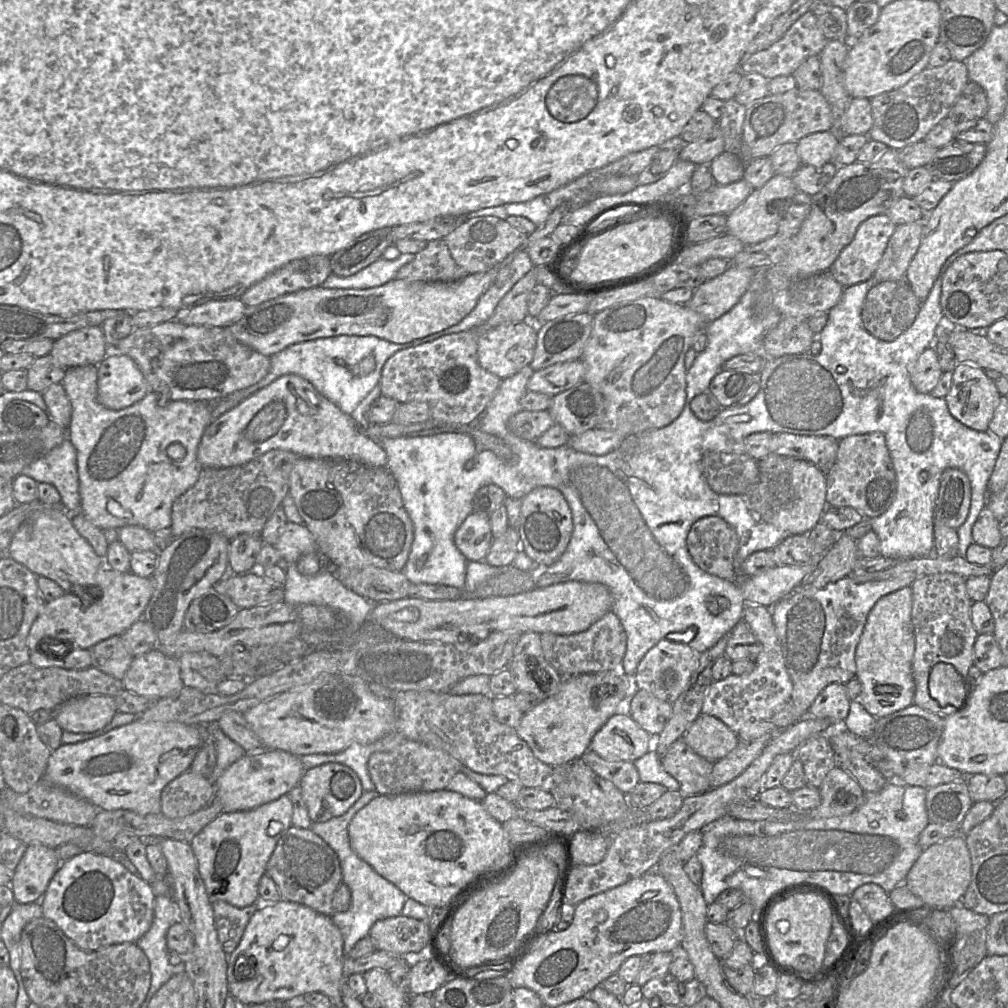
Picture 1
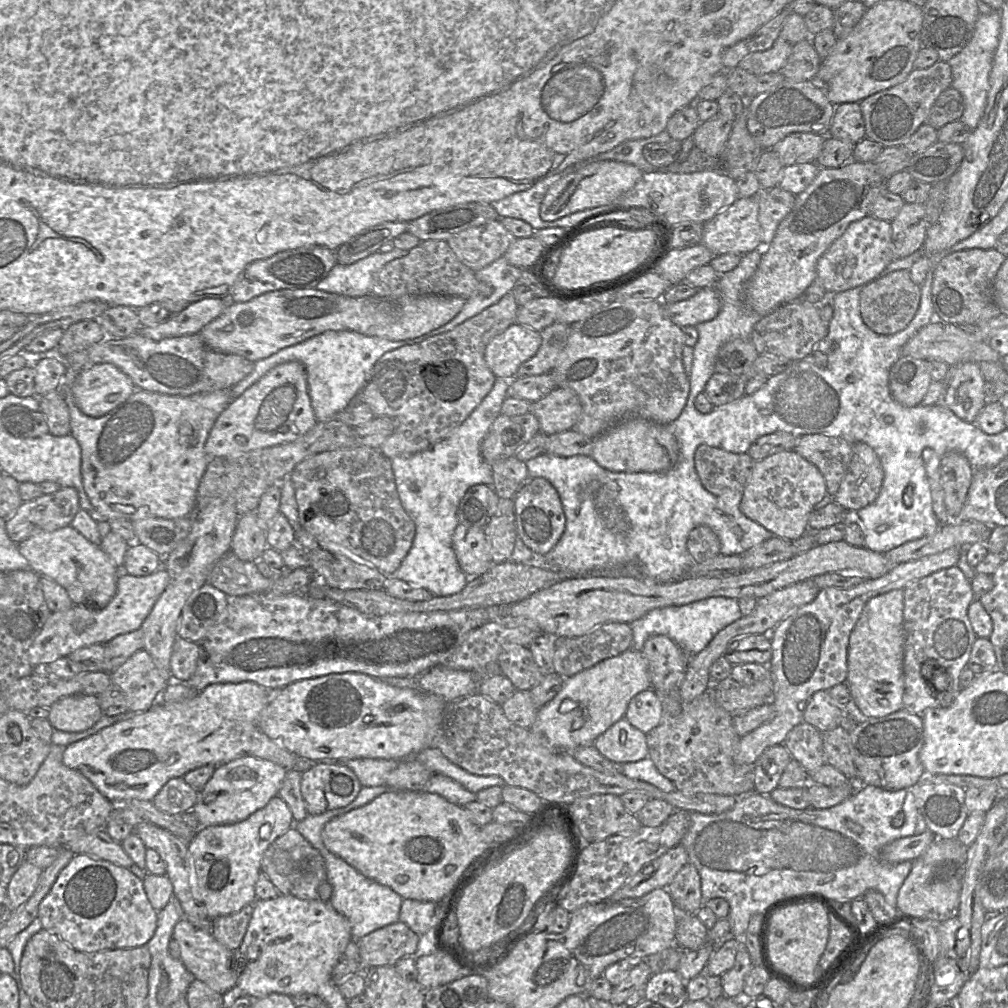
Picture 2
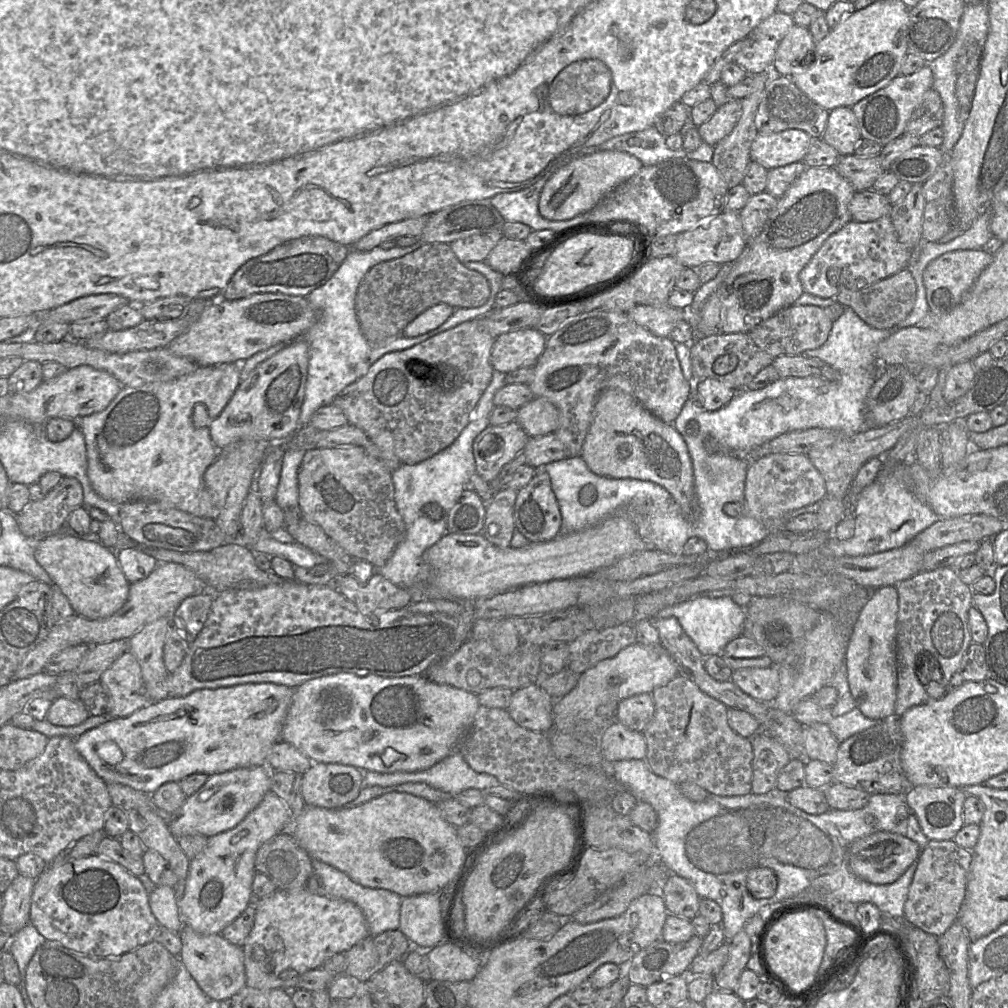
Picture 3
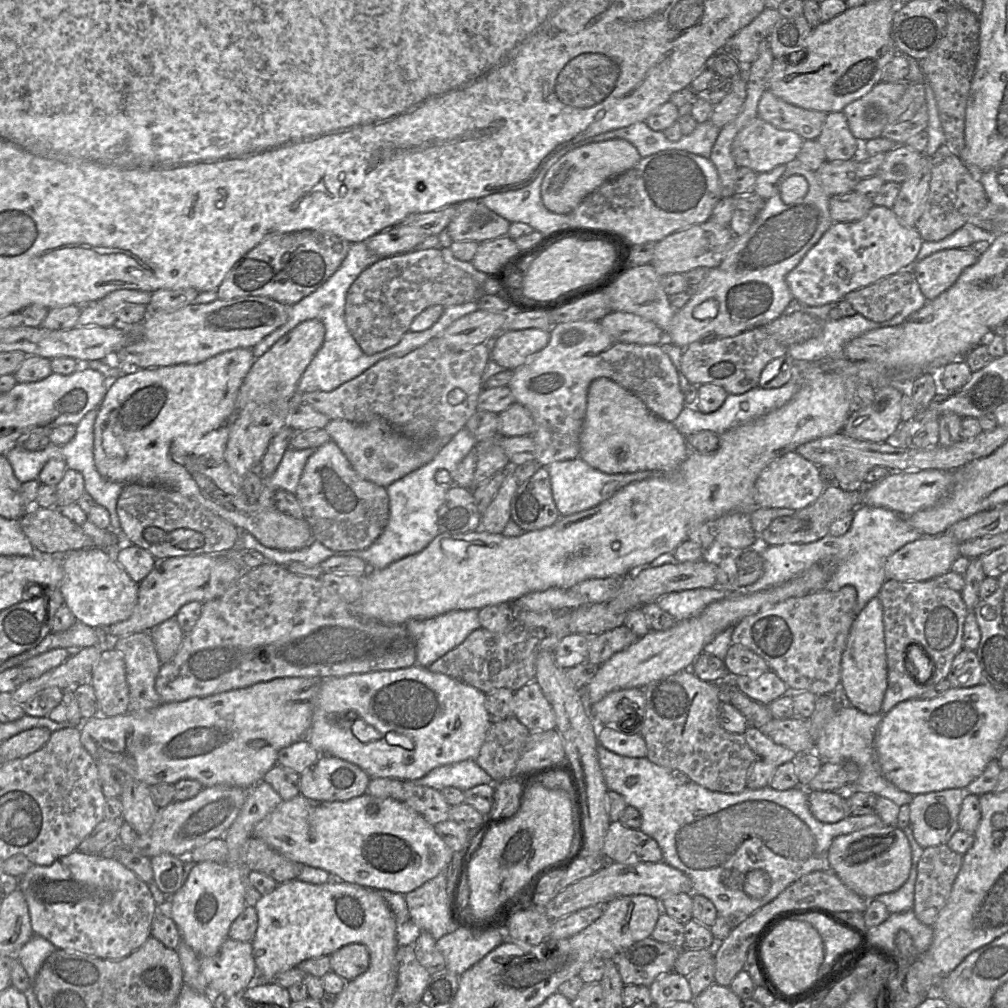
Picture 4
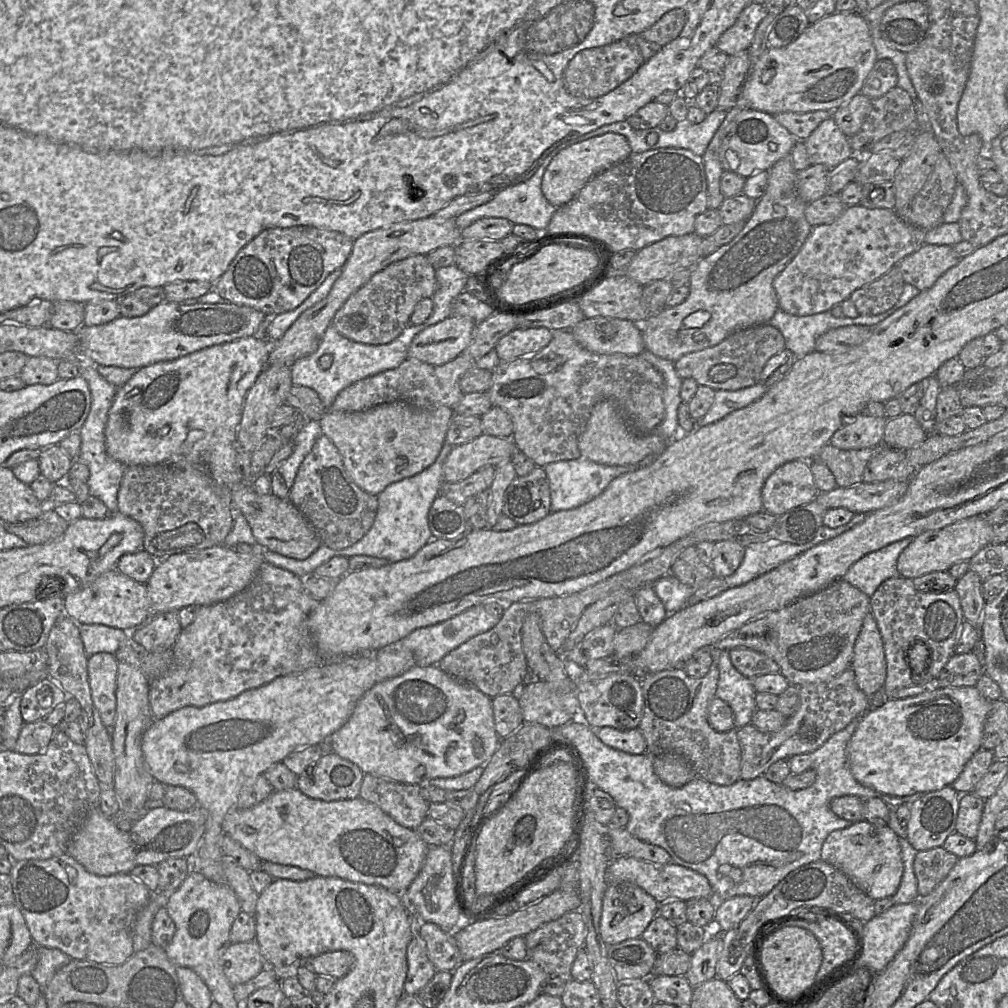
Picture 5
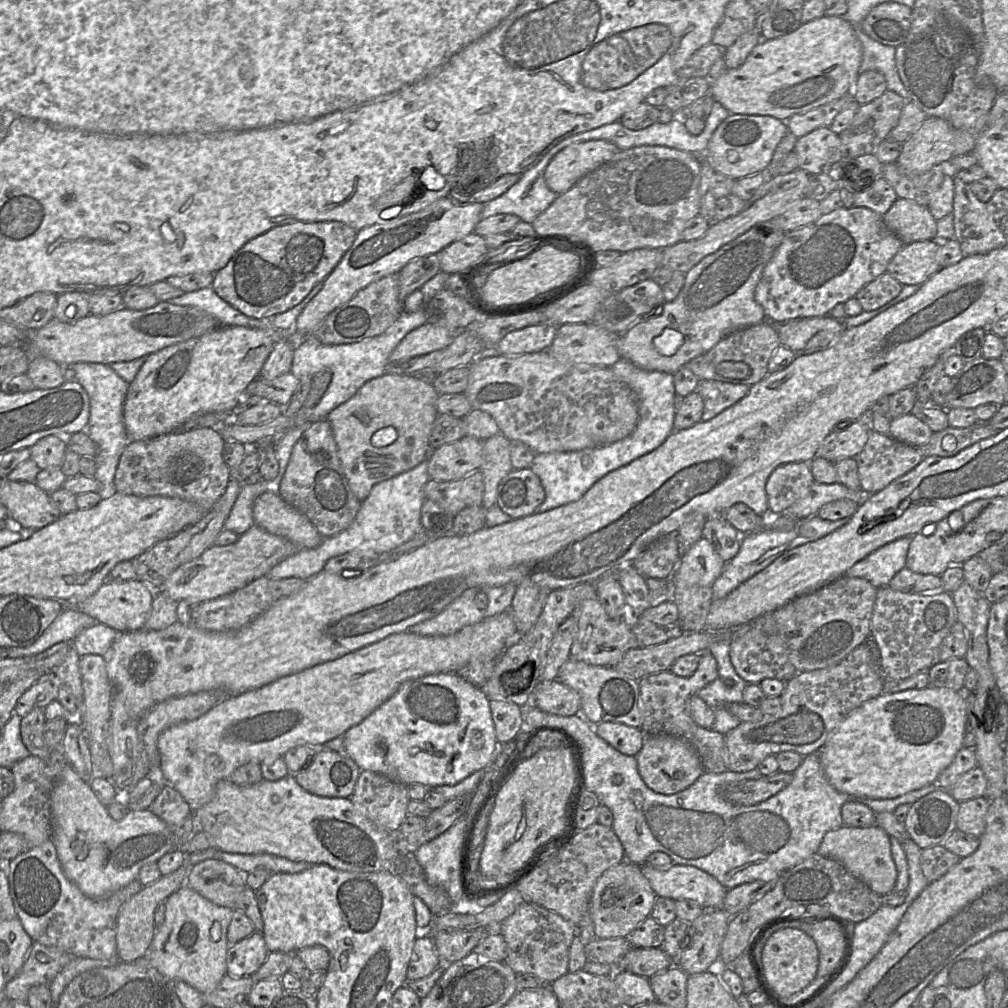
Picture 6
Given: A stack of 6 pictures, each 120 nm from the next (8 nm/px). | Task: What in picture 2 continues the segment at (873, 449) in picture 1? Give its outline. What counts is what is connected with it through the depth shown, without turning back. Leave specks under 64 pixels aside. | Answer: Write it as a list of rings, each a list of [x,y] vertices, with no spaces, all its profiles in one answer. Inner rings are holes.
[[[855,443],[848,471],[833,501],[850,513],[856,513],[877,499],[883,480],[883,467],[873,448],[866,443]]]

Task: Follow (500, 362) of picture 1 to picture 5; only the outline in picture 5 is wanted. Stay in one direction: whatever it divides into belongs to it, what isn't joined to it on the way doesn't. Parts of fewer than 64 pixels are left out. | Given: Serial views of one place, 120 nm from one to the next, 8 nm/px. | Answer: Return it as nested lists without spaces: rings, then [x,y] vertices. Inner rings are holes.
[[[546,327],[515,328],[496,343],[495,351],[501,361],[512,361],[546,347],[553,336]]]

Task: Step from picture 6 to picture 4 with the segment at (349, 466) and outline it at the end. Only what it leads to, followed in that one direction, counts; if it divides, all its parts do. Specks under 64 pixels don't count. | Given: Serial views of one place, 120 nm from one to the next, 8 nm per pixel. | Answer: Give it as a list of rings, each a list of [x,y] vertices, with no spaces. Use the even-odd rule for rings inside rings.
[[[376,418],[357,424],[332,419],[324,427],[331,441],[336,443],[354,471],[363,479],[387,487],[396,480],[429,463],[451,438],[431,437],[417,441],[396,431],[387,421]]]

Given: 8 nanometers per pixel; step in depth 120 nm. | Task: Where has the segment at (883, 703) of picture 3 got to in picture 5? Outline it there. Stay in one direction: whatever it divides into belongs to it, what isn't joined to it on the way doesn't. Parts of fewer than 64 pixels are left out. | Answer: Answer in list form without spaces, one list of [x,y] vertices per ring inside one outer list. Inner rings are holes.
[[[871,612],[864,620],[855,641],[850,667],[855,673],[858,687],[871,697],[884,687],[886,660],[883,640]]]

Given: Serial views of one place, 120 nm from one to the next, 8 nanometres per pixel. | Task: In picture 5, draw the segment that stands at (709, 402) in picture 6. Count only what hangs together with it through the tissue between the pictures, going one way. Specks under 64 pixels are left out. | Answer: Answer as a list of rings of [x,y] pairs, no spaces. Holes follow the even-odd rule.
[[[761,382],[736,391],[716,390],[712,406],[703,417],[695,421],[695,424],[701,427],[714,423],[731,412],[755,402],[766,391],[767,387]]]

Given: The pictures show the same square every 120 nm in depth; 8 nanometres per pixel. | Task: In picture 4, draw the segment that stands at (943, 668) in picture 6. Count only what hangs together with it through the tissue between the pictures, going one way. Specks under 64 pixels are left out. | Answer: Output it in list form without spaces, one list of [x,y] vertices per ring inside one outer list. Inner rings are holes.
[[[963,648],[954,658],[946,679],[953,688],[968,688],[984,683],[976,652]]]

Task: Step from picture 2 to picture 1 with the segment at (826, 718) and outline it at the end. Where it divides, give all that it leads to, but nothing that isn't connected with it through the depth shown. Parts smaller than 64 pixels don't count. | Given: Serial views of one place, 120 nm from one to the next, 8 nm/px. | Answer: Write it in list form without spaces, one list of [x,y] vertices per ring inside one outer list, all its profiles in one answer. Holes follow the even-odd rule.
[[[831,683],[818,694],[808,710],[808,715],[827,719],[833,725],[842,725],[848,715],[850,702],[845,685]]]

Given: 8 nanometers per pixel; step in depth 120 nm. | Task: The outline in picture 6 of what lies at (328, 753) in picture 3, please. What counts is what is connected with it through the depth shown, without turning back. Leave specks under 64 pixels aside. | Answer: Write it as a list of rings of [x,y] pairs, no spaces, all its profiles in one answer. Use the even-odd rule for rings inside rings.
[[[438,673],[408,680],[367,718],[343,735],[344,753],[361,771],[383,775],[405,786],[422,784],[433,789],[455,785],[477,770],[487,767],[499,742],[490,710],[490,699],[457,673]]]

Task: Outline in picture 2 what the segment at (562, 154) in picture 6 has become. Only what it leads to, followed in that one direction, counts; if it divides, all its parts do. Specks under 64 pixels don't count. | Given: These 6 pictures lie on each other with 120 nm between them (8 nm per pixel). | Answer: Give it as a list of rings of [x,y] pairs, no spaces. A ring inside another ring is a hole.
[[[613,160],[590,163],[550,186],[541,203],[540,216],[544,221],[554,221],[588,208],[610,205],[630,190],[642,178],[642,175],[641,169],[629,163]]]

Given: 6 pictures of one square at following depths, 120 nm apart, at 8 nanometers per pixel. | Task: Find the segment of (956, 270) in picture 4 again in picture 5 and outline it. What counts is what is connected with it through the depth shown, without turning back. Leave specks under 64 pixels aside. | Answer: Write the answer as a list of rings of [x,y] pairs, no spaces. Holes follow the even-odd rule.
[[[924,243],[918,250],[905,256],[898,264],[905,283],[910,283],[920,291],[929,289],[949,268],[955,266],[959,258],[952,245]]]

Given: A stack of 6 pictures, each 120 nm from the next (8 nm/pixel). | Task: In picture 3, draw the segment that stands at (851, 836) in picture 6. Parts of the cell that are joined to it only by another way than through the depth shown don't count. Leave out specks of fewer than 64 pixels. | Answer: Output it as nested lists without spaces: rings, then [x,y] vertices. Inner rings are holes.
[[[875,832],[856,839],[848,849],[848,866],[857,877],[873,884],[890,884],[896,881],[921,853],[919,845],[900,834]]]

